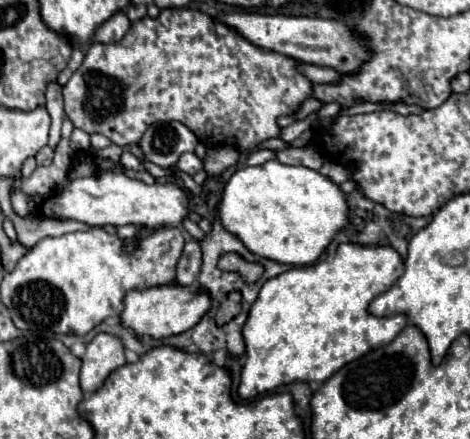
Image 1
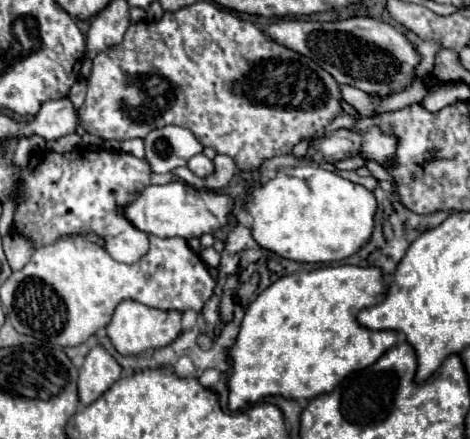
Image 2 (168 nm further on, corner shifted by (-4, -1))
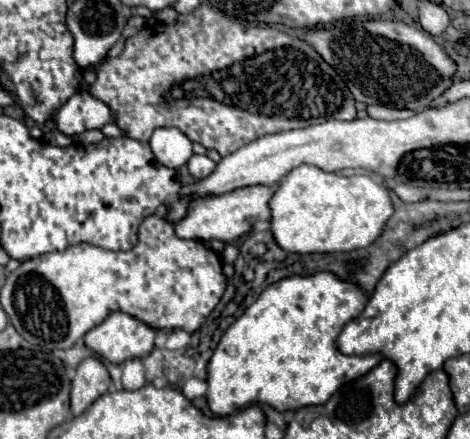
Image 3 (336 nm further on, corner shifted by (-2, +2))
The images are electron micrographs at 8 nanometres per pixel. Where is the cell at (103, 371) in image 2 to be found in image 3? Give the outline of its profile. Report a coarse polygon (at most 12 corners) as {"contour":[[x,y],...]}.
{"contour":[[95,356],[71,382],[71,412],[79,416],[111,386]]}

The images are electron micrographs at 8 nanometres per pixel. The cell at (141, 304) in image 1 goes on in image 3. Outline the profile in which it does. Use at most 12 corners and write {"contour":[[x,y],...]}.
{"contour":[[113,312],[85,334],[85,346],[111,364],[145,358],[157,332]]}

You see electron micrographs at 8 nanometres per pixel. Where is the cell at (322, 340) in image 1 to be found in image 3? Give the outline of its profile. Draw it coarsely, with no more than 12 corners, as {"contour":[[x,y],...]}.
{"contour":[[271,284],[207,364],[215,416],[325,404],[373,370],[345,356],[365,292]]}

